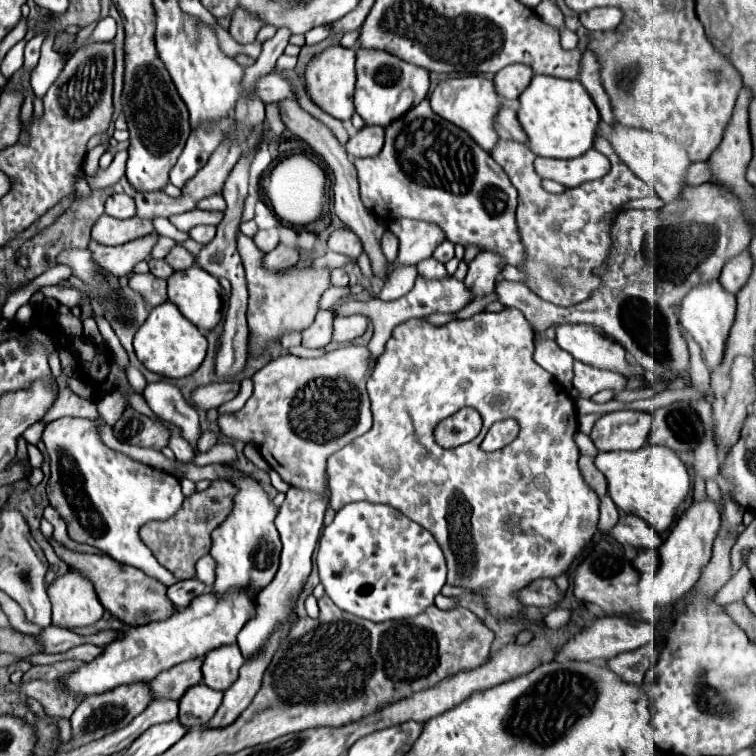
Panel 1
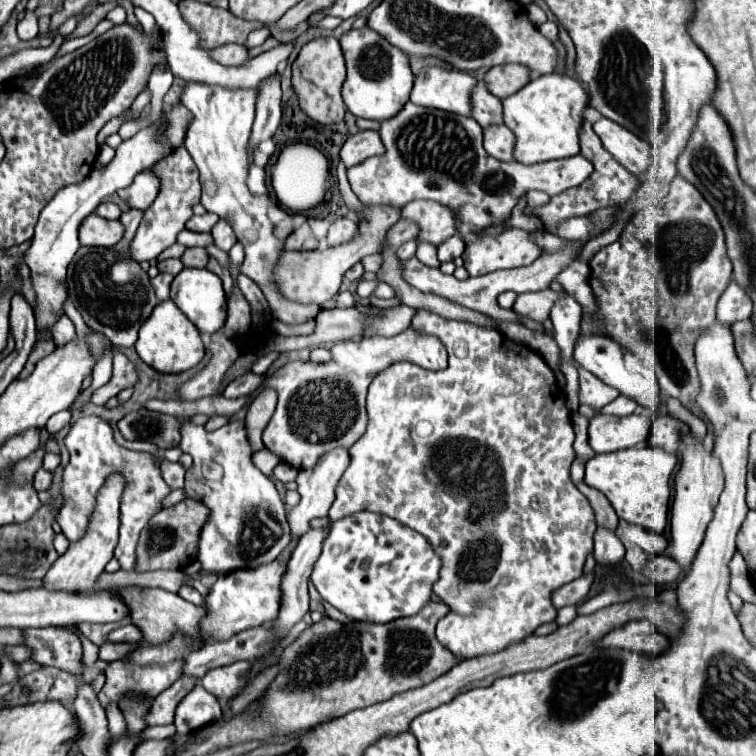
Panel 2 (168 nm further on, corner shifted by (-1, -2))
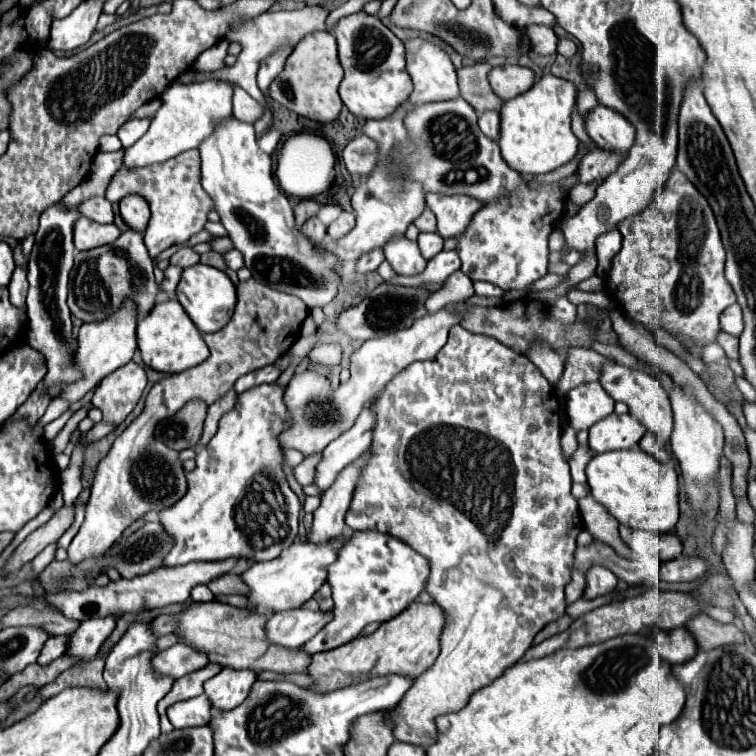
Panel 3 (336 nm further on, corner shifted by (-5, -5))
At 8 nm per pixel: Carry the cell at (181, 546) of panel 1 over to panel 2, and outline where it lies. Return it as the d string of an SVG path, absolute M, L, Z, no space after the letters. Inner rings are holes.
M183 500L171 508L157 512L149 524L141 530L137 542L137 568L135 572L147 570L183 570L195 560L199 532L209 518L209 510L197 500Z

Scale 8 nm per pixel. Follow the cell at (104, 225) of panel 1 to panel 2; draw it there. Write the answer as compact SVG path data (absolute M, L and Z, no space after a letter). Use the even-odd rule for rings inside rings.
M97 214L87 216L81 224L81 246L115 246L123 238L123 226L119 220L107 220Z

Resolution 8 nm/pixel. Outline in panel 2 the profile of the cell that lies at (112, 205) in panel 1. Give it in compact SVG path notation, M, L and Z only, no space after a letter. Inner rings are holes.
M103 202L103 204L97 208L95 214L101 216L101 218L107 218L107 220L117 220L117 218L121 216L121 210L119 210L119 206L115 206L113 202Z

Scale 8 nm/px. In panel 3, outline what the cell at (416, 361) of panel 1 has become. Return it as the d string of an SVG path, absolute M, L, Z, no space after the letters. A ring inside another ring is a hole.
M453 325L449 331L449 339L445 347L439 351L437 359L425 363L411 363L401 373L397 373L385 389L377 395L373 403L375 413L375 427L373 427L373 441L369 447L369 457L365 467L361 469L361 477L353 491L351 507L345 515L345 523L355 529L377 529L383 533L391 533L403 541L407 541L415 551L425 555L431 561L431 575L427 579L425 591L433 597L437 605L445 611L445 627L441 633L441 655L437 661L415 679L411 689L403 695L401 703L397 705L397 741L407 741L413 745L429 747L435 739L435 717L457 711L465 707L471 693L495 681L507 667L517 663L525 651L533 645L535 635L551 621L557 621L565 615L565 585L571 581L571 571L575 563L575 549L577 537L583 531L579 503L571 495L571 473L569 463L563 455L561 447L561 415L559 415L559 399L555 395L553 385L525 359L523 353L513 351L511 347L499 343L493 337L475 335L463 329L461 325Z

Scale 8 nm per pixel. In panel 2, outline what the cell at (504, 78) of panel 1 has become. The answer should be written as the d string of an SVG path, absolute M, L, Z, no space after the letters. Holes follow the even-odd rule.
M503 64L503 66L493 66L485 74L485 84L491 94L503 98L509 98L511 94L519 92L525 84L531 80L531 70L521 64Z

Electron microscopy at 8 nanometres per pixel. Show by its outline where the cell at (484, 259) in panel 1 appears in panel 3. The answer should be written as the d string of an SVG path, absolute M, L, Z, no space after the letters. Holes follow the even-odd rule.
M571 175L539 191L531 191L525 185L511 197L477 211L467 231L459 235L457 253L463 263L461 271L473 281L489 281L503 291L527 289L533 281L543 277L547 273L547 239L553 231L551 223L555 223L557 217L563 217L565 193L561 187L573 187L575 183L575 175Z

